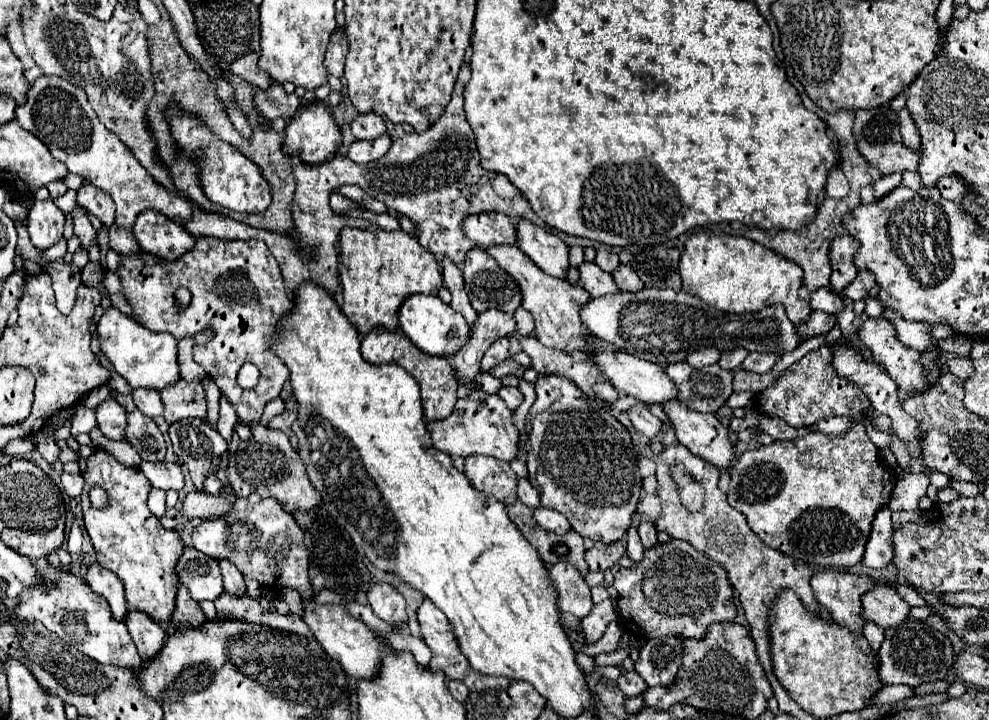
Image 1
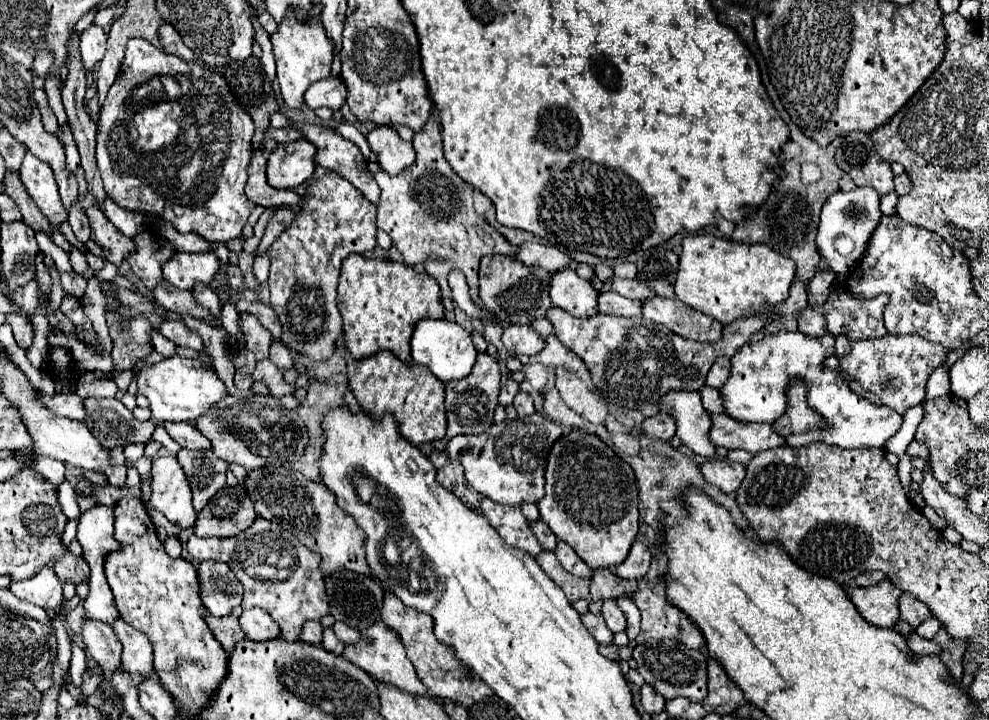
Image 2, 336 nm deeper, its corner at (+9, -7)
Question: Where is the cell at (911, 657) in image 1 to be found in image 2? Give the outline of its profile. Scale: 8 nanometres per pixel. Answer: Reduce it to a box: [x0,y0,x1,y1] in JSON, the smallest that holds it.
[906,632,940,656]

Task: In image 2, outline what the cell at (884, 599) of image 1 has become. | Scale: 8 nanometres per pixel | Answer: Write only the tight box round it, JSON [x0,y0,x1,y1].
[900,594,932,628]

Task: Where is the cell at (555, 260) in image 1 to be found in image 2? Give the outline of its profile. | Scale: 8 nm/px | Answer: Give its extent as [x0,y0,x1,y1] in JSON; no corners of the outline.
[550,268,598,318]

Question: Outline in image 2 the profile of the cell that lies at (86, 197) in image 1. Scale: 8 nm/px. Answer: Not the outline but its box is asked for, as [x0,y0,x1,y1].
[84,206,134,266]

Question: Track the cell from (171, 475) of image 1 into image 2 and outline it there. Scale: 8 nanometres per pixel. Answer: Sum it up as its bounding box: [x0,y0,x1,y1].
[152,456,196,528]

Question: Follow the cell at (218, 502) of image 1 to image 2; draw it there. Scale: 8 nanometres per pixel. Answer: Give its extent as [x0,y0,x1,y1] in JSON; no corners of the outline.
[194,486,256,538]

